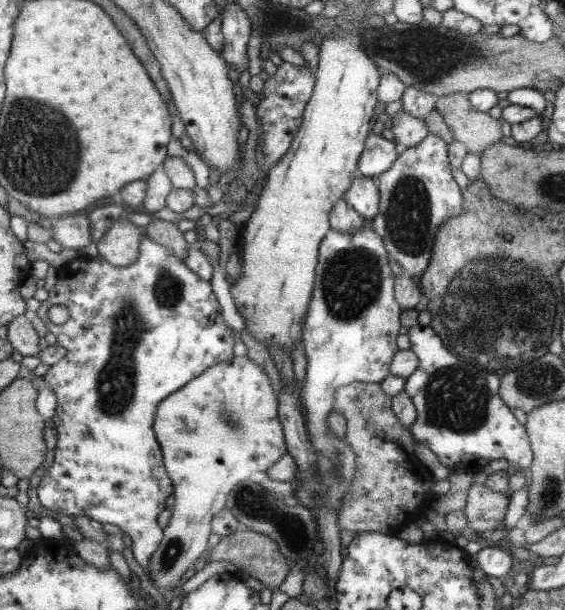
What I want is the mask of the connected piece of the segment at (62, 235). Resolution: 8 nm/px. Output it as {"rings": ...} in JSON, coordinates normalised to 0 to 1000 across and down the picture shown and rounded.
{"rings":[[[122,352],[92,362],[92,390],[110,407],[145,410],[159,398],[158,362],[150,352]]]}

